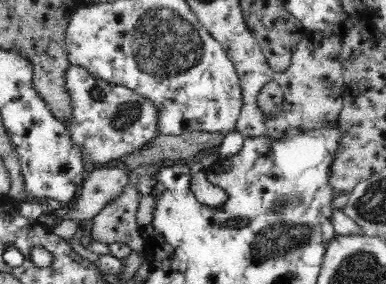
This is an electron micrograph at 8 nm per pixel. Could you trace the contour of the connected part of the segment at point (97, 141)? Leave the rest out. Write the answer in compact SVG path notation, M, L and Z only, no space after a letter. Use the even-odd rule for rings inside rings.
M71 65L67 71L67 88L71 90L73 105L75 105L74 131L71 132L74 143L81 150L83 146L90 149L92 157L85 157L88 165L102 165L125 154L135 153L143 144L159 136L162 106L150 97L144 97L139 90L128 85L120 85L116 81L108 81L104 77L96 77L87 66Z

